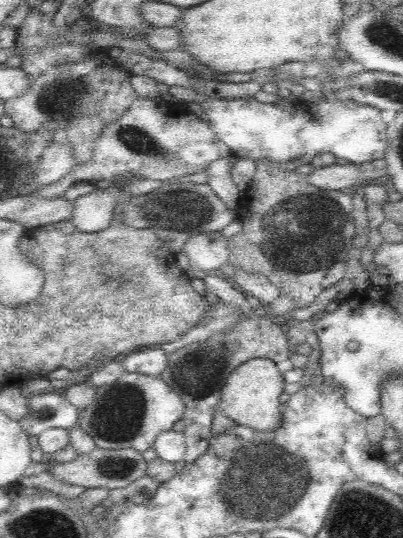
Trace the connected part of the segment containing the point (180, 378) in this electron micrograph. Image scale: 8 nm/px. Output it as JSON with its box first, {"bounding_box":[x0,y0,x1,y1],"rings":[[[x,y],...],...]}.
{"bounding_box":[162,272,293,464],"rings":[[[218,272],[214,275],[208,273],[204,277],[205,292],[218,296],[224,304],[236,306],[238,319],[226,331],[216,331],[204,341],[196,341],[178,349],[168,349],[166,371],[162,372],[162,379],[182,398],[185,405],[182,420],[186,426],[182,433],[187,446],[183,459],[186,464],[192,464],[206,453],[212,439],[213,417],[220,403],[222,387],[228,375],[238,365],[246,363],[249,359],[266,358],[274,360],[282,374],[293,369],[287,333],[272,322],[270,315],[256,315],[255,307],[248,304],[248,295],[238,291],[231,280],[226,281],[216,275]]]}

